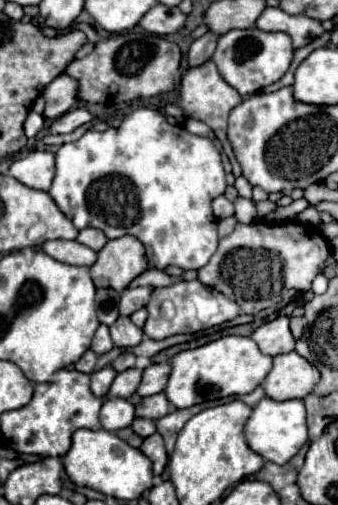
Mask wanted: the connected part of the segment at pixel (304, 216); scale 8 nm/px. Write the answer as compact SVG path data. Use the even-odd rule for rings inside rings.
M310 205L305 211L302 211L297 215L296 221L317 226L321 222L320 213L314 206Z

